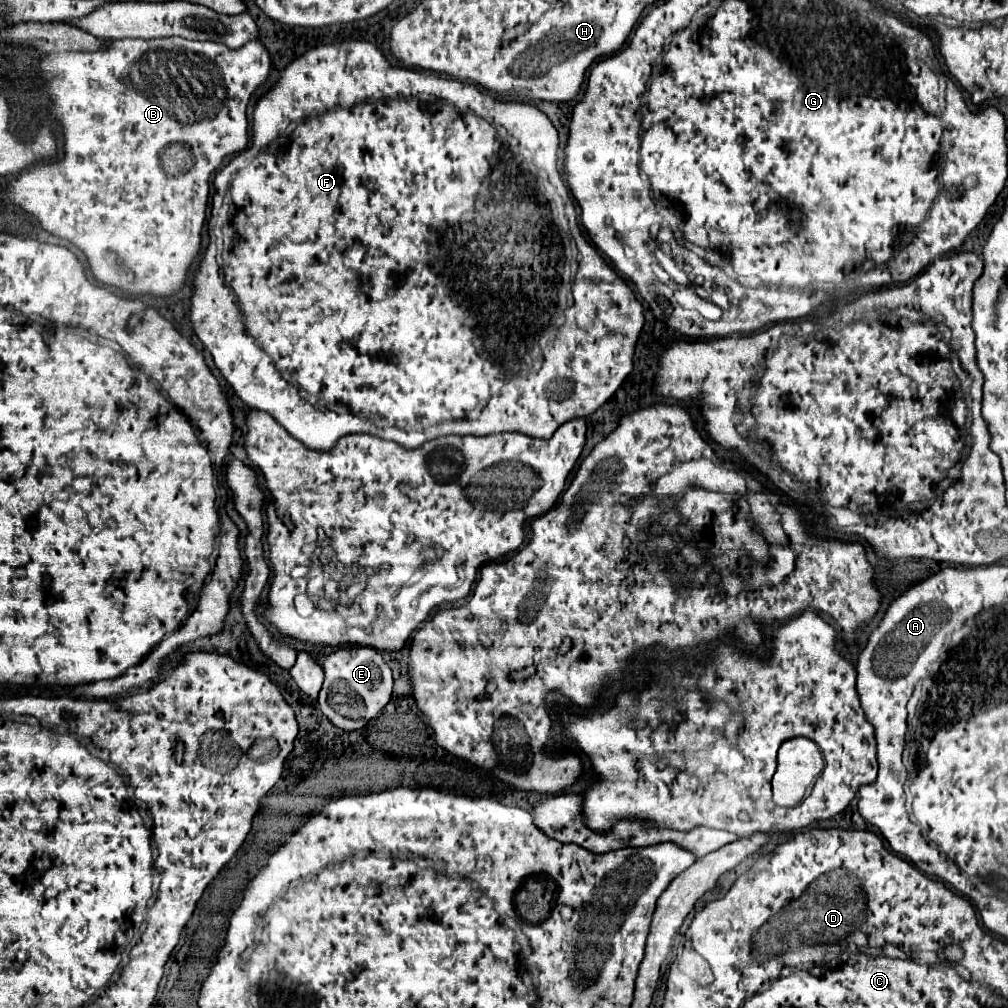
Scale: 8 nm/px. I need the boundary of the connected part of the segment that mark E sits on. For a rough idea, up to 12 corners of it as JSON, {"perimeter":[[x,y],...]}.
{"perimeter":[[363,645],[325,661],[319,709],[363,729],[391,699],[391,669]]}

